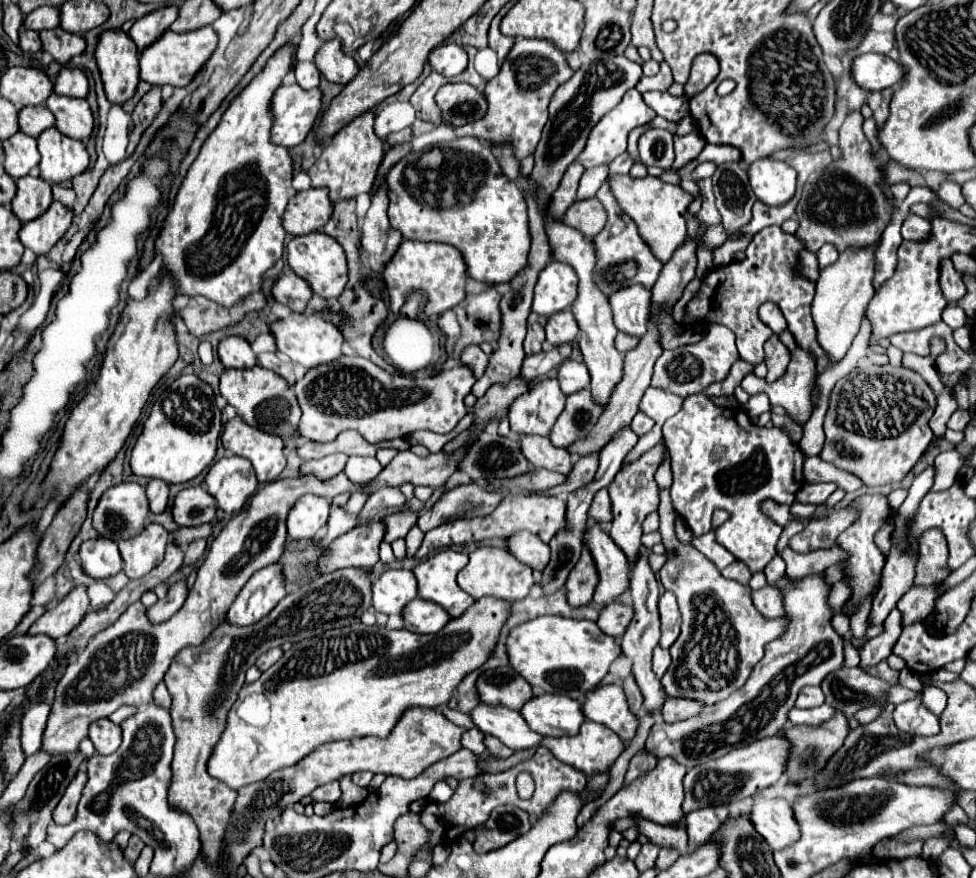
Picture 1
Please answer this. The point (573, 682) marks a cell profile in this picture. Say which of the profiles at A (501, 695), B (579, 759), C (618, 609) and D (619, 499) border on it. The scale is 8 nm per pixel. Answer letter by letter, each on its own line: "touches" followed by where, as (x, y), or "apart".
A: touches (524, 678)
B: apart
C: touches (604, 631)
D: apart

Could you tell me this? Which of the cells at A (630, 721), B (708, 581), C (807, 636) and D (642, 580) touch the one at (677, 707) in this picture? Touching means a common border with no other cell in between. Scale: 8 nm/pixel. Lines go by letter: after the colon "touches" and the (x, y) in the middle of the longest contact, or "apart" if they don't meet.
A: apart
B: touches (688, 697)
C: touches (682, 719)
D: touches (662, 705)

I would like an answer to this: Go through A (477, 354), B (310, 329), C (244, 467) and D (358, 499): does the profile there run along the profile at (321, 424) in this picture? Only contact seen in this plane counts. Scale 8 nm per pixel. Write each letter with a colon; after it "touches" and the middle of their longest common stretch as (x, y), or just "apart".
A: touches (468, 366)
B: touches (326, 363)
C: apart
D: apart

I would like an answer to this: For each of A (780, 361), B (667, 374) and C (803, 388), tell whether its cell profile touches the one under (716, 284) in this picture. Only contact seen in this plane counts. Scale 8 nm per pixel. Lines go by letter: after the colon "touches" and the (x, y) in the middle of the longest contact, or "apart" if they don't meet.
A: touches (763, 346)
B: touches (732, 331)
C: touches (812, 357)

